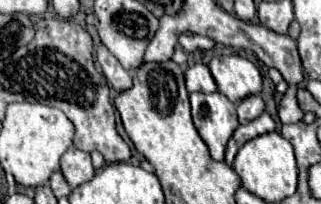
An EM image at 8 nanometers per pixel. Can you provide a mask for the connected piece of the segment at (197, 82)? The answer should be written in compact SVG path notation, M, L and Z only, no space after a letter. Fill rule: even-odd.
M194 63L192 67L186 69L184 73L186 77L186 87L190 93L194 91L200 91L200 93L214 93L218 87L216 87L216 81L210 73L210 69L204 65L204 63Z

